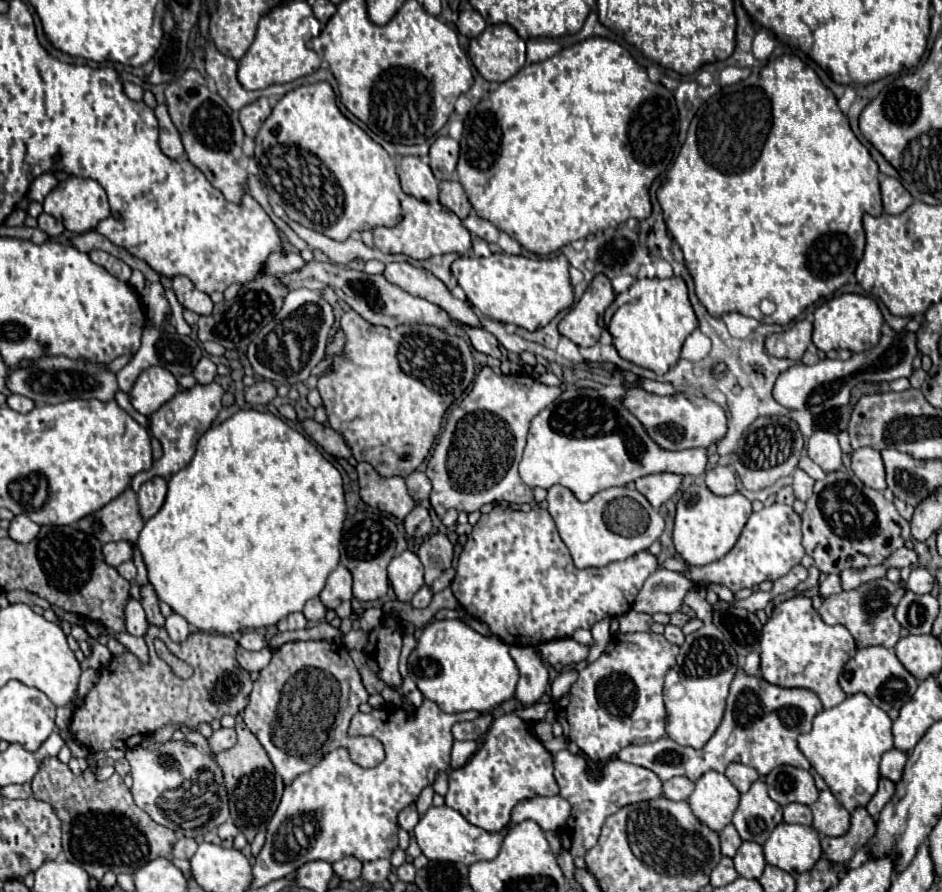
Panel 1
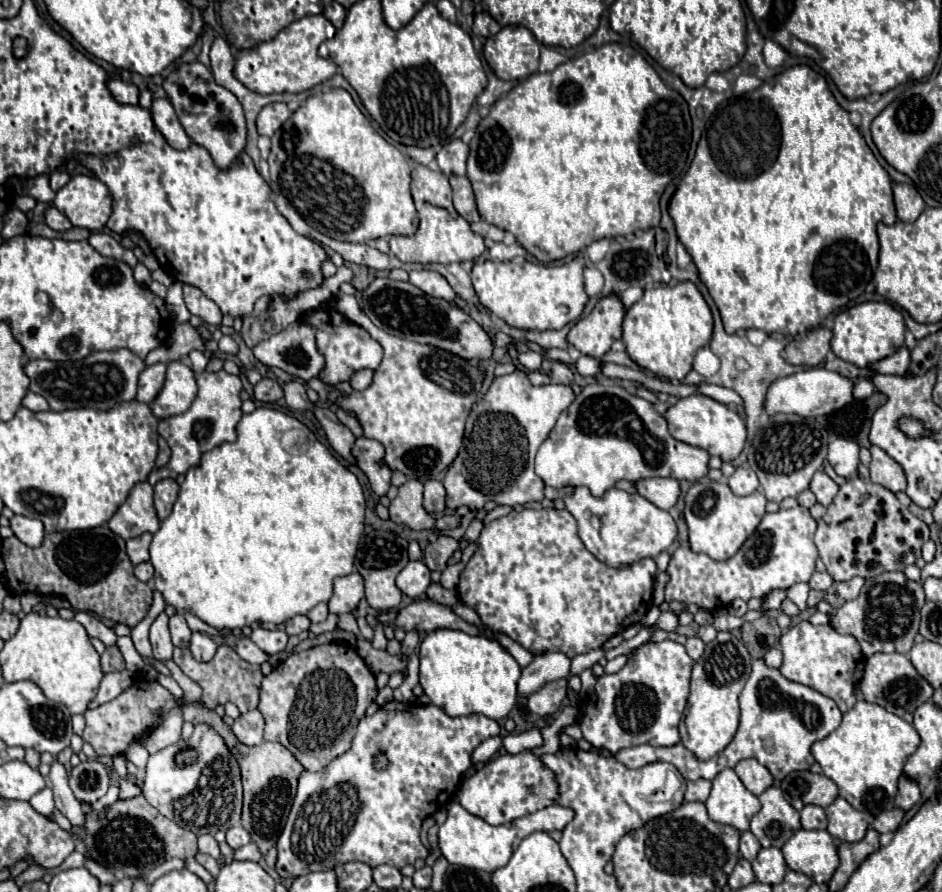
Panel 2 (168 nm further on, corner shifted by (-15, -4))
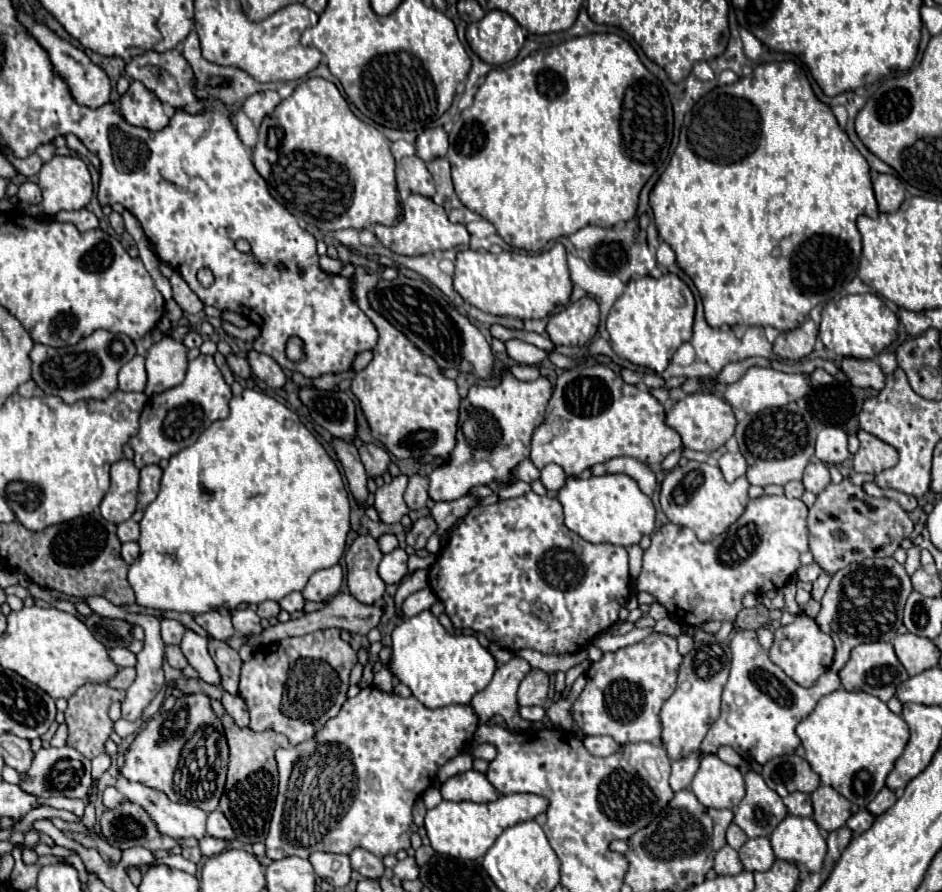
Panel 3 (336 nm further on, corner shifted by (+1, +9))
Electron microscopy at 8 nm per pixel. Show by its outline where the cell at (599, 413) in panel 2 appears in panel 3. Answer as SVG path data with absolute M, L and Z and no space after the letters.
M580 363L572 369L566 369L558 377L552 399L546 409L544 423L536 427L532 435L530 459L538 469L556 463L564 469L566 475L580 475L584 469L596 463L606 463L614 457L634 457L650 467L658 467L668 453L682 447L680 435L676 435L676 431L672 431L672 427L668 427L664 419L666 411L650 391L642 391L636 385L628 385L618 373L612 371L612 367L604 363Z

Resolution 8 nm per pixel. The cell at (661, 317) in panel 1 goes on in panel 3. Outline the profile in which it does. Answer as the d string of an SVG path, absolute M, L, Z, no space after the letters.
M666 273L658 279L648 275L632 279L626 285L624 295L612 305L606 319L606 329L610 333L612 349L618 357L634 365L642 365L654 369L656 373L662 373L668 367L676 349L682 343L690 341L692 321L694 321L692 291L676 275Z

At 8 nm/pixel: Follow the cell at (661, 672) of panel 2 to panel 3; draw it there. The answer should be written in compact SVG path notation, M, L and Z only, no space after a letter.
M654 633L646 637L640 643L628 645L624 649L618 649L616 653L604 653L604 657L598 663L592 663L588 669L588 687L580 693L580 697L574 703L574 721L584 731L584 735L610 735L618 743L658 743L660 741L660 709L664 701L674 693L676 689L676 677L678 667L682 663L682 655L678 653L676 639L668 635Z

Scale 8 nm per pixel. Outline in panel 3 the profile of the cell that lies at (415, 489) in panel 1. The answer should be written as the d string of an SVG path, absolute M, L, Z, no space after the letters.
M412 475L404 493L404 501L412 511L422 509L428 501L428 479L420 475Z

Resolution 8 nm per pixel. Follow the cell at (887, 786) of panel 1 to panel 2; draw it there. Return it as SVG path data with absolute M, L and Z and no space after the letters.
M894 808L894 810L882 812L880 816L876 816L876 820L874 820L872 828L874 828L874 830L878 830L880 834L884 834L884 832L894 832L894 830L900 826L902 818L904 818L902 808Z

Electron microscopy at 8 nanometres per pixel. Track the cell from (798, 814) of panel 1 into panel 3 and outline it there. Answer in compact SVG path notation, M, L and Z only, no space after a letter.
M790 793L784 797L784 805L788 807L790 815L802 815L802 817L812 817L812 801L808 793Z

